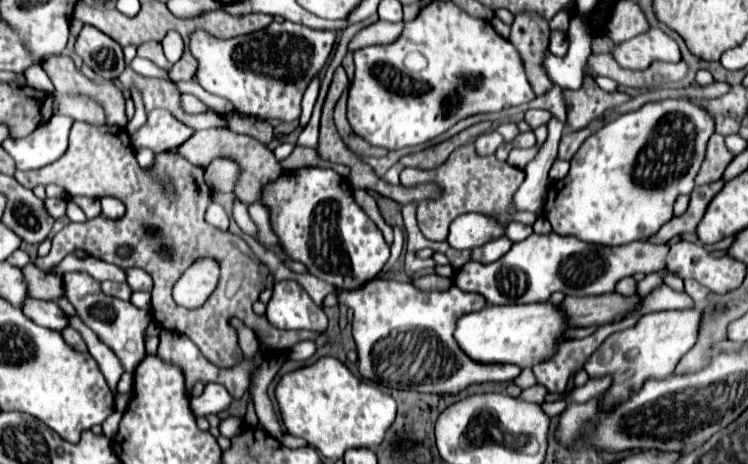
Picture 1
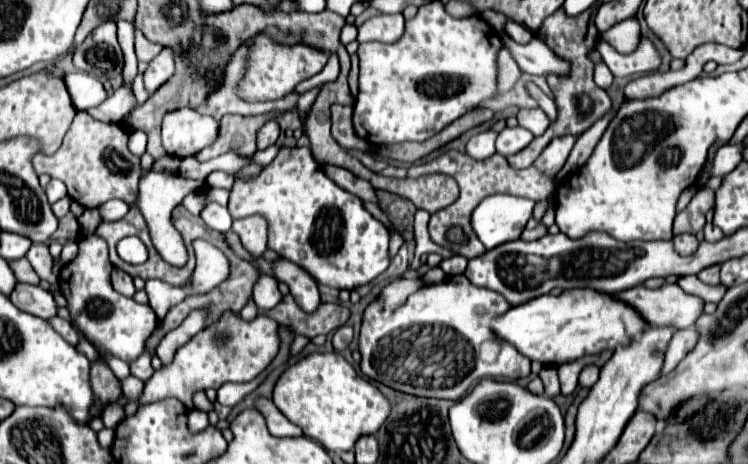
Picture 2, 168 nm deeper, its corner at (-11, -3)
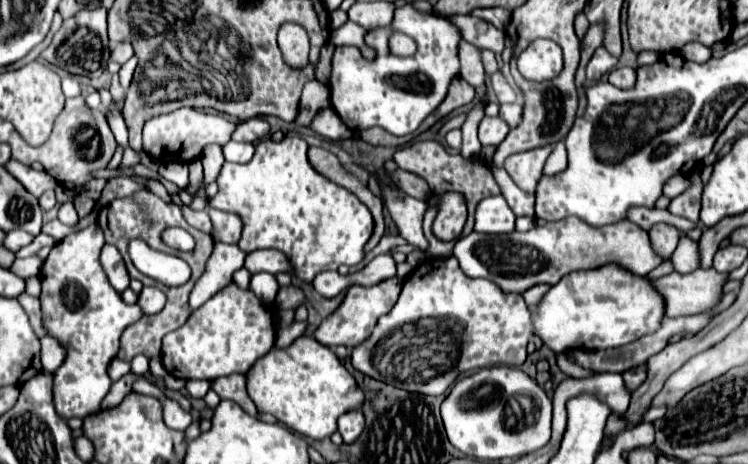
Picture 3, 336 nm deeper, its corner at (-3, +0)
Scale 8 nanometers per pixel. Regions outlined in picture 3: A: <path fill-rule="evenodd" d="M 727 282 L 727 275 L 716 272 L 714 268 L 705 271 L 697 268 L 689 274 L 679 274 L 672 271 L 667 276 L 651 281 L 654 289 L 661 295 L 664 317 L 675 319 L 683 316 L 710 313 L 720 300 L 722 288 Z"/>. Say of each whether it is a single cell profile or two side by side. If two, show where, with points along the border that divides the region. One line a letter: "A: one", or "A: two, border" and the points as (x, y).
A: one

